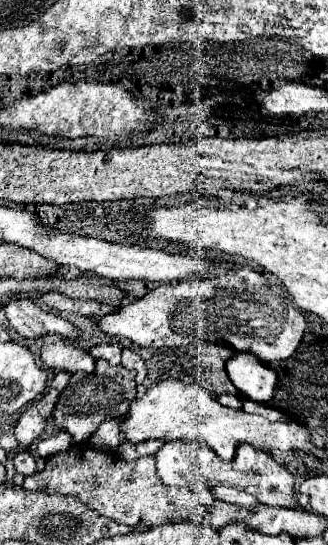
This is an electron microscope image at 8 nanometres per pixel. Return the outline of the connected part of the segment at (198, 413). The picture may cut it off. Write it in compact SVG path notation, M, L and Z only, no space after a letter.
M175 379L161 381L155 387L151 387L143 397L137 397L131 403L129 415L123 419L121 431L131 443L143 443L149 439L199 439L205 441L223 461L231 461L235 457L235 449L241 443L249 443L263 451L299 451L299 445L303 445L303 451L311 453L311 443L301 437L301 433L305 431L299 431L299 425L295 421L269 423L265 417L249 415L243 409L223 407L199 385L189 385Z

